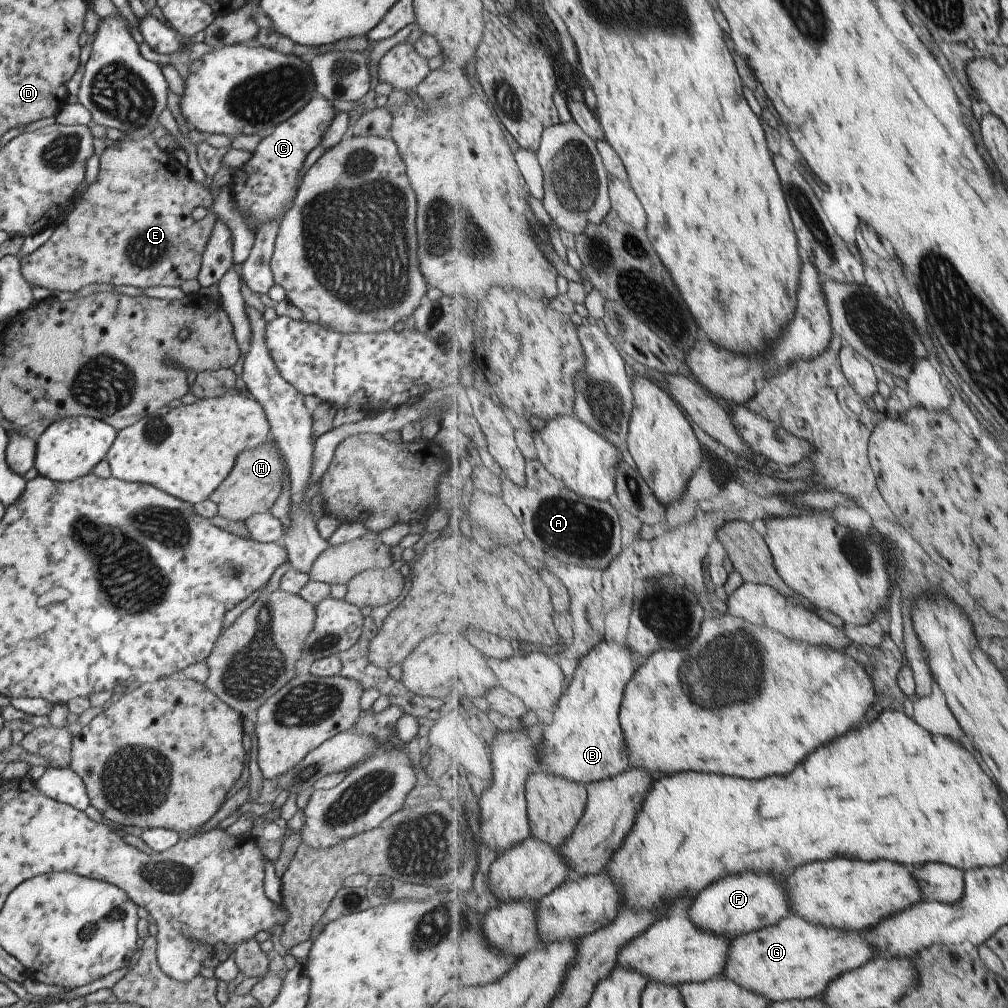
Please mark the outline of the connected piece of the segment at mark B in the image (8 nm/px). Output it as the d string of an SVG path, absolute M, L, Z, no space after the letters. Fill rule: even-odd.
M603 638L603 642L595 646L595 650L591 650L585 658L581 658L579 668L573 680L570 680L571 686L566 688L566 693L563 694L553 712L552 723L542 727L540 737L542 745L537 748L539 748L541 764L545 771L550 771L567 780L583 782L587 786L591 782L619 776L630 768L630 755L627 752L627 740L620 722L620 714L627 686L630 685L637 670L635 657L637 658L635 650L631 650L631 646L627 646L626 643L620 645Z

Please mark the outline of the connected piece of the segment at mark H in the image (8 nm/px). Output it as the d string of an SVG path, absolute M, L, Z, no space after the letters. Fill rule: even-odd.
M269 437L249 450L239 450L229 474L208 497L215 504L217 515L226 520L247 520L253 514L268 513L279 494L281 494L281 486L283 486L283 473L287 472L283 454L279 454L279 448L275 446L273 439ZM245 490L251 490L253 498L249 498L249 506L245 506L243 510L243 494L247 494Z

